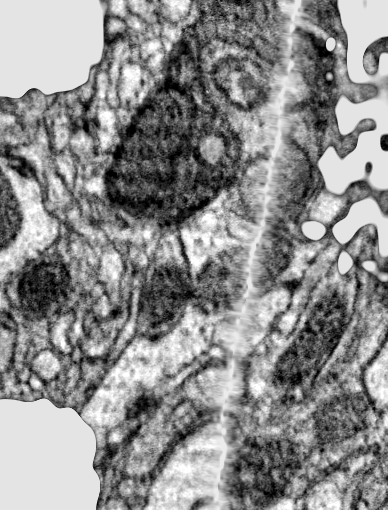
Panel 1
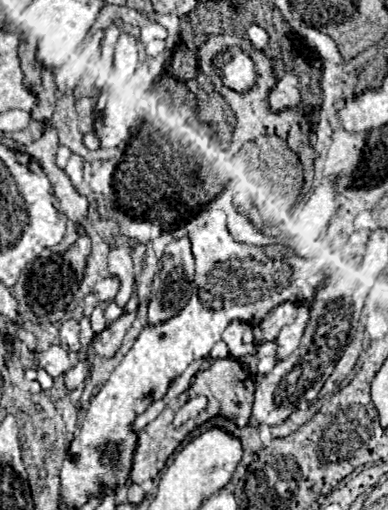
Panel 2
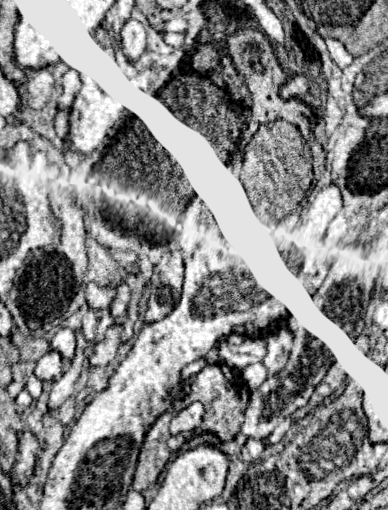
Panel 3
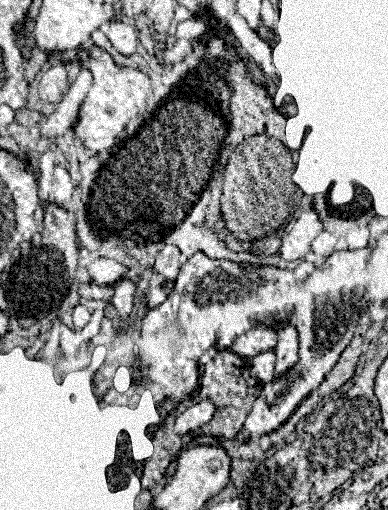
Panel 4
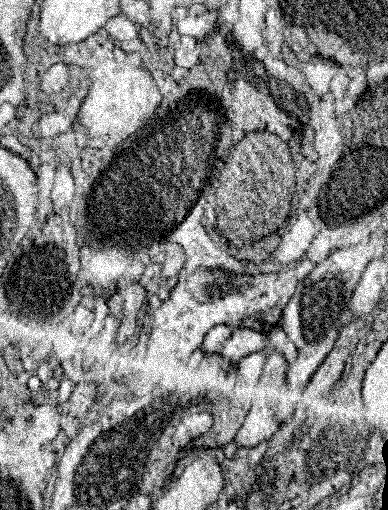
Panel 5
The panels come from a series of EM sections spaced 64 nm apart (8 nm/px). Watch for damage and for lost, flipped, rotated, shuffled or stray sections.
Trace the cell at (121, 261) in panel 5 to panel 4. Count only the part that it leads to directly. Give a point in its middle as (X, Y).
(104, 271)

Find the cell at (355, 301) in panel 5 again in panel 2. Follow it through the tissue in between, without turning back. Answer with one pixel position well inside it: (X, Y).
(376, 260)

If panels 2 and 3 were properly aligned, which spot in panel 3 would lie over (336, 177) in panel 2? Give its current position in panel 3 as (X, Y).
(346, 169)

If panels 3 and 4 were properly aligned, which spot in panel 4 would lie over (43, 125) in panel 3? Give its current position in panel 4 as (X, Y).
(53, 119)

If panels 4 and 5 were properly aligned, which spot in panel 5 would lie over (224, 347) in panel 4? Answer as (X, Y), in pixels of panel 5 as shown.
(211, 349)

